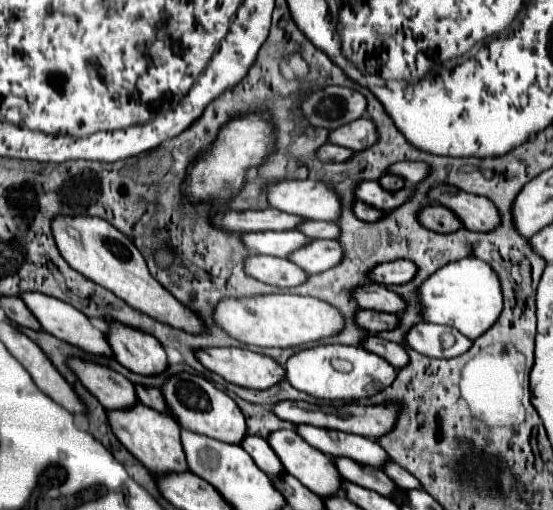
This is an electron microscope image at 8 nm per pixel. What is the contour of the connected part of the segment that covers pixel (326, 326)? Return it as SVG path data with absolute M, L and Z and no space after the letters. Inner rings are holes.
M266 294L240 300L222 300L214 312L214 318L220 328L224 328L238 342L268 348L302 346L308 342L336 336L344 330L344 318L334 306L318 298L298 294Z

